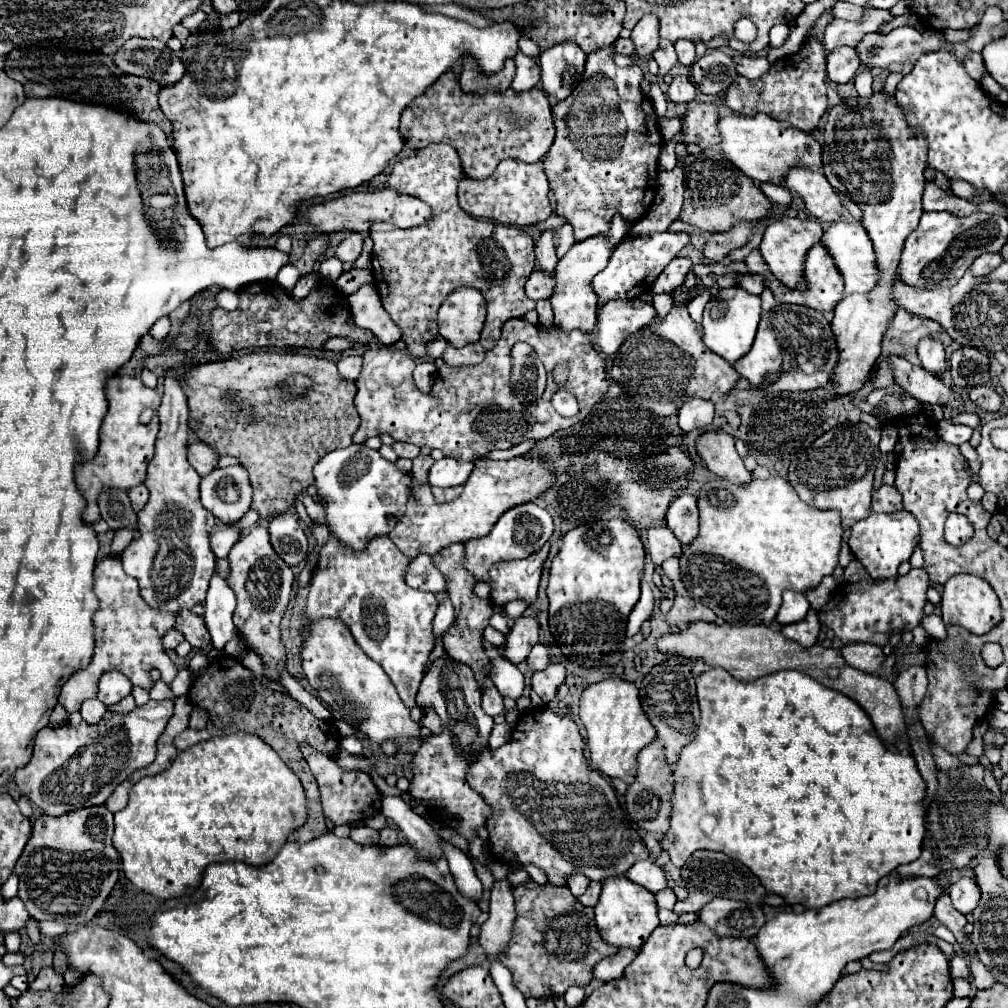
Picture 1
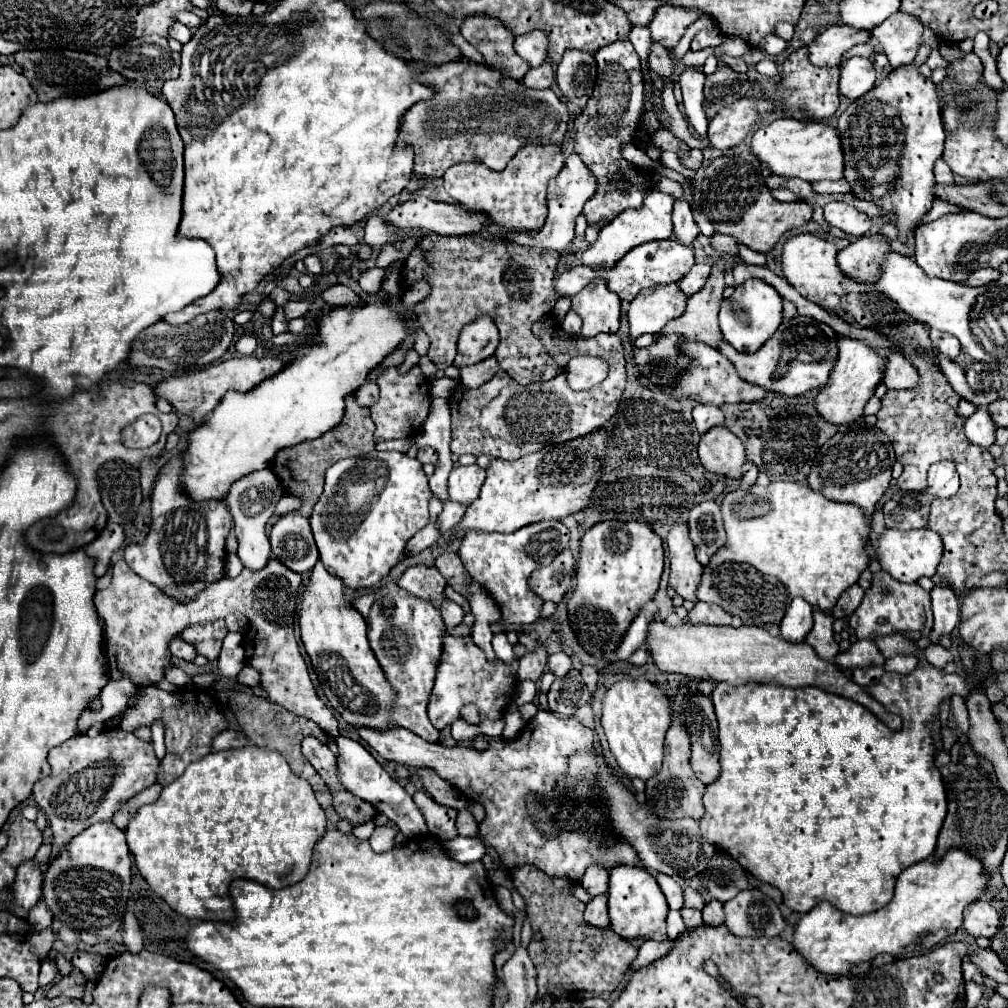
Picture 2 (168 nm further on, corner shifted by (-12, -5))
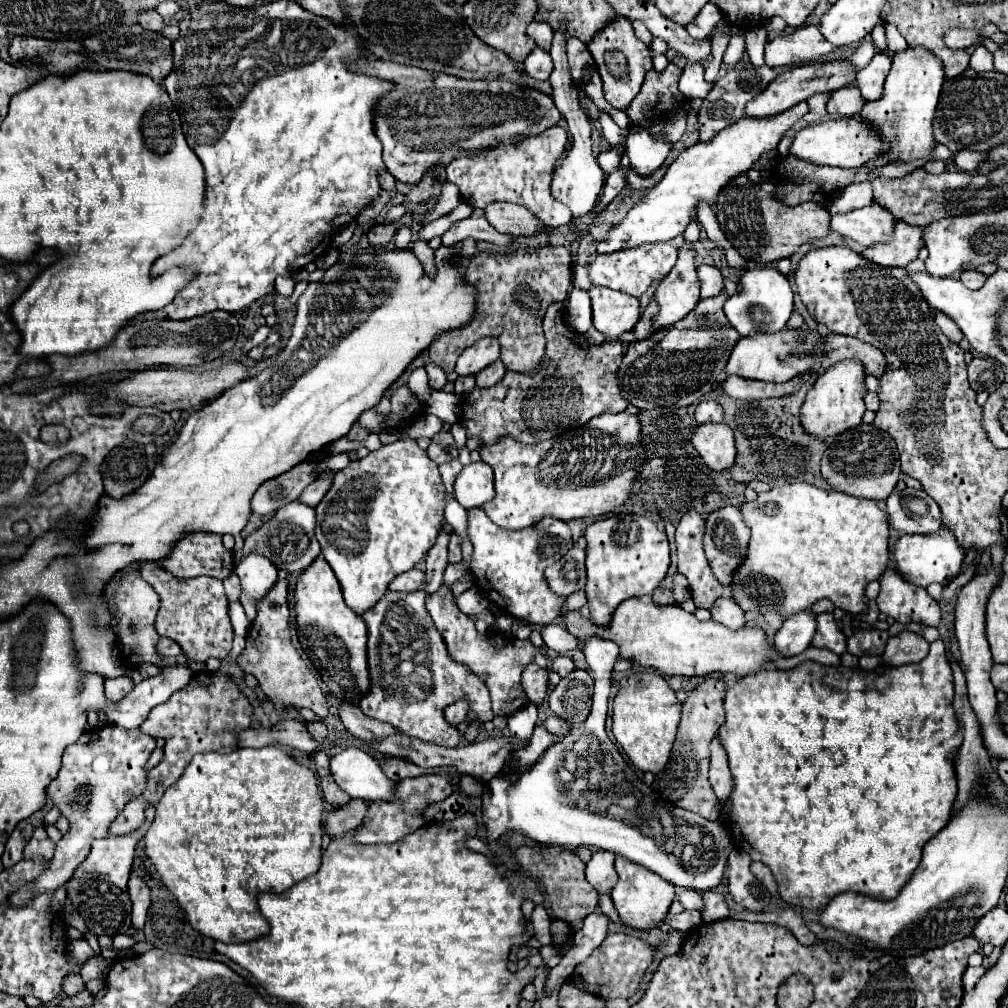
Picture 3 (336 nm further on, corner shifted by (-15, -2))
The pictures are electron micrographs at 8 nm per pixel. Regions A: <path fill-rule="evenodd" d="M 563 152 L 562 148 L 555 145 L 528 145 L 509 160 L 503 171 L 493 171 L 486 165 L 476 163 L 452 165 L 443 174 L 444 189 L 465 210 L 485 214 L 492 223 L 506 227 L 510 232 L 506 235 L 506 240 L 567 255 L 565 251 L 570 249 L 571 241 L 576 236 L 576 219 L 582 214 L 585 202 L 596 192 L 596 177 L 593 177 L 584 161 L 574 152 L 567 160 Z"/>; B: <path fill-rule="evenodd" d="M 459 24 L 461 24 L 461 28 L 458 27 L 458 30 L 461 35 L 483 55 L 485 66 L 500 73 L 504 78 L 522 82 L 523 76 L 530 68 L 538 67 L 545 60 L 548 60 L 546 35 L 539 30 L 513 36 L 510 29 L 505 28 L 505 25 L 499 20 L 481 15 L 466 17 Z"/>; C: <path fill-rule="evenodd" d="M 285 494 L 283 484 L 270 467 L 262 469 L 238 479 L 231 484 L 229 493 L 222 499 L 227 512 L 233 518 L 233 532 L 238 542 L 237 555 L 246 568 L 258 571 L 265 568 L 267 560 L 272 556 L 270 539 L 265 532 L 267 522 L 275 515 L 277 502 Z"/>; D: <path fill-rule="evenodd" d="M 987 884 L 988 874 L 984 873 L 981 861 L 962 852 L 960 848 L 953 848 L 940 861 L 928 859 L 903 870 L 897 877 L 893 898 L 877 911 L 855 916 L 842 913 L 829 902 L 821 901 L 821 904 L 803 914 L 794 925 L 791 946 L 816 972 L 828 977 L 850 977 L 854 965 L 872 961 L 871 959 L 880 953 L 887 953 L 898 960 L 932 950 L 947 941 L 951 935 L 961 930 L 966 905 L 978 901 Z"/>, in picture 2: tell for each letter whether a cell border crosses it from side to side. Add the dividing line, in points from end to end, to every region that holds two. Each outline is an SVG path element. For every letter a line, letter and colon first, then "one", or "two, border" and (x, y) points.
A: two, border (566, 160), (560, 171), (547, 185), (547, 213), (541, 227), (527, 232), (510, 232)
B: two, border (514, 36), (512, 47), (530, 67)
C: one
D: one

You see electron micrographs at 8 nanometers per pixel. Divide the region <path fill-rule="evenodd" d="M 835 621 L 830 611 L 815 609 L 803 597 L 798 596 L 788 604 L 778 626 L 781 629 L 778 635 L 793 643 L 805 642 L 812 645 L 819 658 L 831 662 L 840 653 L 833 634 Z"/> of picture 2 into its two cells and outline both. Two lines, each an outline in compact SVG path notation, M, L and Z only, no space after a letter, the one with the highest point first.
M794 597L788 604L788 609L778 626L778 629L781 629L778 635L793 643L804 642L806 635L814 625L814 610L815 607L803 597Z
M814 610L814 625L806 635L804 642L812 645L815 653L821 659L834 661L834 657L840 653L840 647L835 643L833 623L836 620L830 611Z

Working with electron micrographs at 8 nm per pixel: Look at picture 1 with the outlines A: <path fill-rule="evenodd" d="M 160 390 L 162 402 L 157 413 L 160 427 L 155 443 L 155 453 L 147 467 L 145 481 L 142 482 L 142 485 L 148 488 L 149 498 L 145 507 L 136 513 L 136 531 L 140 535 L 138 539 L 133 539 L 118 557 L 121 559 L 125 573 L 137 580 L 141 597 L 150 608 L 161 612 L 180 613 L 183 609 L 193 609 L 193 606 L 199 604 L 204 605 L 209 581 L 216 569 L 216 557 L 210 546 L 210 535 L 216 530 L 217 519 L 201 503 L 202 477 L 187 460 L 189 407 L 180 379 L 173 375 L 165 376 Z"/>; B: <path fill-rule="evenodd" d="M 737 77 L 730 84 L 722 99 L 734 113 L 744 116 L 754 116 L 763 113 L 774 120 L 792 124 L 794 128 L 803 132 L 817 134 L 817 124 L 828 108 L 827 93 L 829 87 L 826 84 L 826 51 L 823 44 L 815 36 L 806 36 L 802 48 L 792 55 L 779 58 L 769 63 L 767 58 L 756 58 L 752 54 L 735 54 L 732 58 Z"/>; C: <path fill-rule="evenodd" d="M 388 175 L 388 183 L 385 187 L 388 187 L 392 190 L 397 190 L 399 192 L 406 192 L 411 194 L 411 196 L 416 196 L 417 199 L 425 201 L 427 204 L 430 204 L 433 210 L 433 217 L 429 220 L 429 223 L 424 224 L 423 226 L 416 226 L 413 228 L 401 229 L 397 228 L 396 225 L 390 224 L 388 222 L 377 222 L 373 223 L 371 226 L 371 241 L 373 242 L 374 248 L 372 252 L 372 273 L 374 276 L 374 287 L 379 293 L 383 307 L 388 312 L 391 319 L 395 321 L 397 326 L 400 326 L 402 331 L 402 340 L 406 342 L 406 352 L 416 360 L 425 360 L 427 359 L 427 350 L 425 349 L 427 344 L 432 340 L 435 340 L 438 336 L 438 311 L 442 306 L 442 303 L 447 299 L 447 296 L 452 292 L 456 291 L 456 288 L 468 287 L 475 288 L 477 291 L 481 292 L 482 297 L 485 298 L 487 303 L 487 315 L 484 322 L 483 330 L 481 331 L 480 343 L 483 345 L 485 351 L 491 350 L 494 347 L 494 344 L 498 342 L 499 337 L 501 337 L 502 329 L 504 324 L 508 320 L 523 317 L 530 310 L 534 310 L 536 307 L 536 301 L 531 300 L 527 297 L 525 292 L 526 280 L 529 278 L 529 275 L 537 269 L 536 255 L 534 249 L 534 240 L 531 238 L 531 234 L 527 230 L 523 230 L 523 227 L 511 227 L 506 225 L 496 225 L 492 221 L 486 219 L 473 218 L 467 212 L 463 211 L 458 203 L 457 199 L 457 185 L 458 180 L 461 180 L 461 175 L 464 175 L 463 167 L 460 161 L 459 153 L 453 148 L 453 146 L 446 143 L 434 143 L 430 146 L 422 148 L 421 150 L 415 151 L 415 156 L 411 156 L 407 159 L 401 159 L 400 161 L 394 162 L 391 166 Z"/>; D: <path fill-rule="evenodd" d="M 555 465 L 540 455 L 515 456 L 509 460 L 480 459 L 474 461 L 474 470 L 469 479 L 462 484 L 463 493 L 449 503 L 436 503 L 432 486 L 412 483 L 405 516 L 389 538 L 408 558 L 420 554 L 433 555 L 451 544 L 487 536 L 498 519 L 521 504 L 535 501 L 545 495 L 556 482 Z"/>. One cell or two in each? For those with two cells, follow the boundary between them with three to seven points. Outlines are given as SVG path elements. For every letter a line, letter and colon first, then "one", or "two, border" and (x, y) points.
A: one
B: two, border (770, 63), (766, 72), (755, 78), (737, 75)
C: one
D: one

